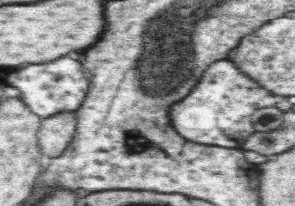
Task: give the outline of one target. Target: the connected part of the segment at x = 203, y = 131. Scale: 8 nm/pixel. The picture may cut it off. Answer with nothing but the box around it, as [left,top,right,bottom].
[172,59,278,149]

